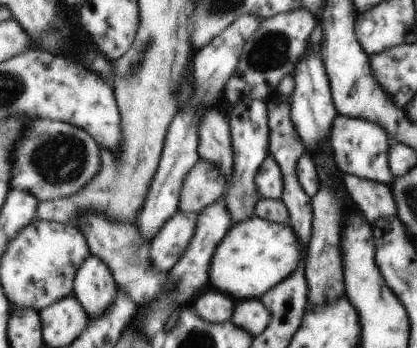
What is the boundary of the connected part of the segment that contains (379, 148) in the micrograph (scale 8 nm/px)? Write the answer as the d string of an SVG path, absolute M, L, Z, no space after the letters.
M341 114L333 120L331 149L333 149L336 169L343 174L349 173L349 175L375 179L375 181L391 185L394 175L391 173L388 162L390 145L391 139L389 139L387 132L375 123Z

